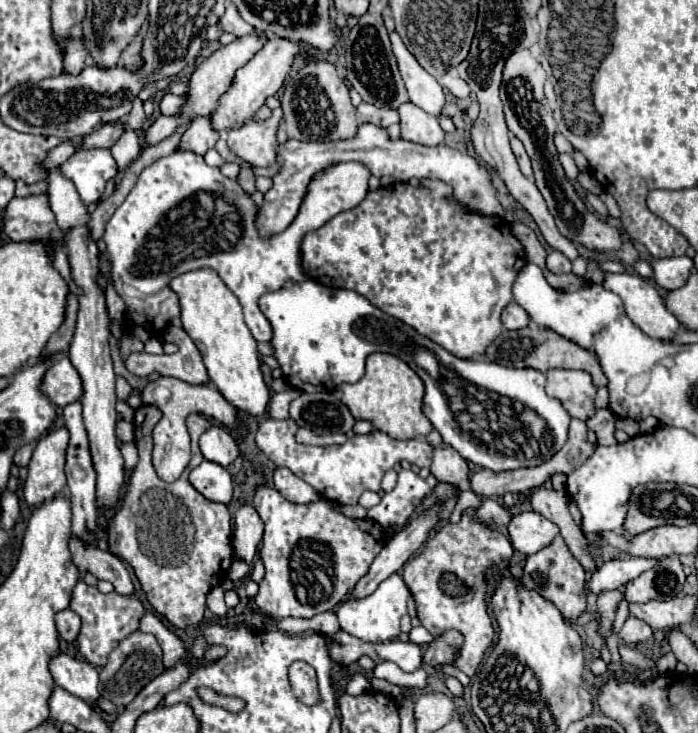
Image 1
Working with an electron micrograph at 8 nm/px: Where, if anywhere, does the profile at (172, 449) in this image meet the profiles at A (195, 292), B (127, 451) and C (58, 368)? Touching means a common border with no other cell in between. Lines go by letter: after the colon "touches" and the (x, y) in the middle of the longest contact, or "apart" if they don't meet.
A: touches (226, 398)
B: apart
C: apart

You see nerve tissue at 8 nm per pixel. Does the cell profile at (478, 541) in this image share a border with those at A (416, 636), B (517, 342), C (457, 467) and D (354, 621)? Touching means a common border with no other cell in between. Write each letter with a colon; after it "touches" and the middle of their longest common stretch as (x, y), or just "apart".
A: touches (425, 628)
B: apart
C: apart
D: touches (405, 584)

